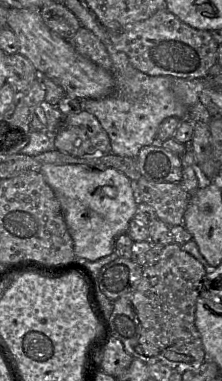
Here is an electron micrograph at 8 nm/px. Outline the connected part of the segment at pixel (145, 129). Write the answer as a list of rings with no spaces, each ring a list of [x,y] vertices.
[[[132,65],[112,73],[114,92],[101,99],[81,100],[81,104],[83,110],[93,114],[107,132],[112,154],[136,158],[143,147],[156,144],[159,127],[166,118],[187,119],[188,109],[171,88],[173,77],[150,76]]]

